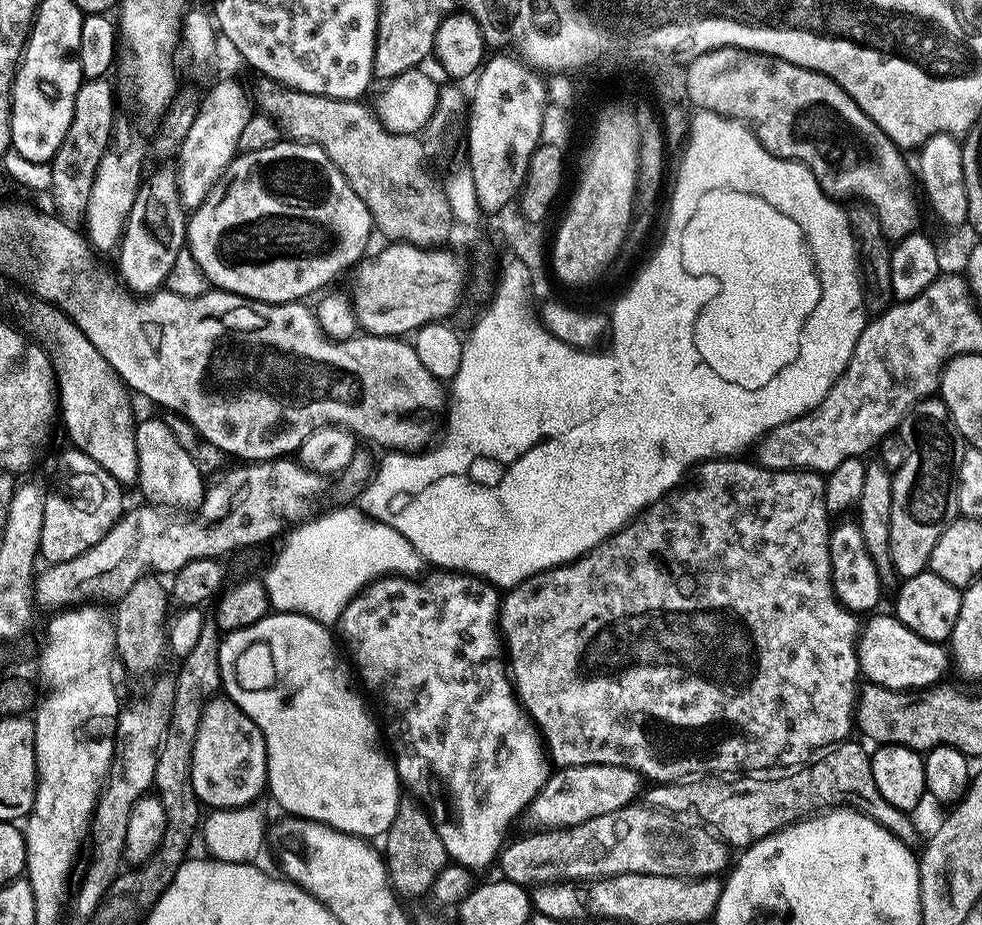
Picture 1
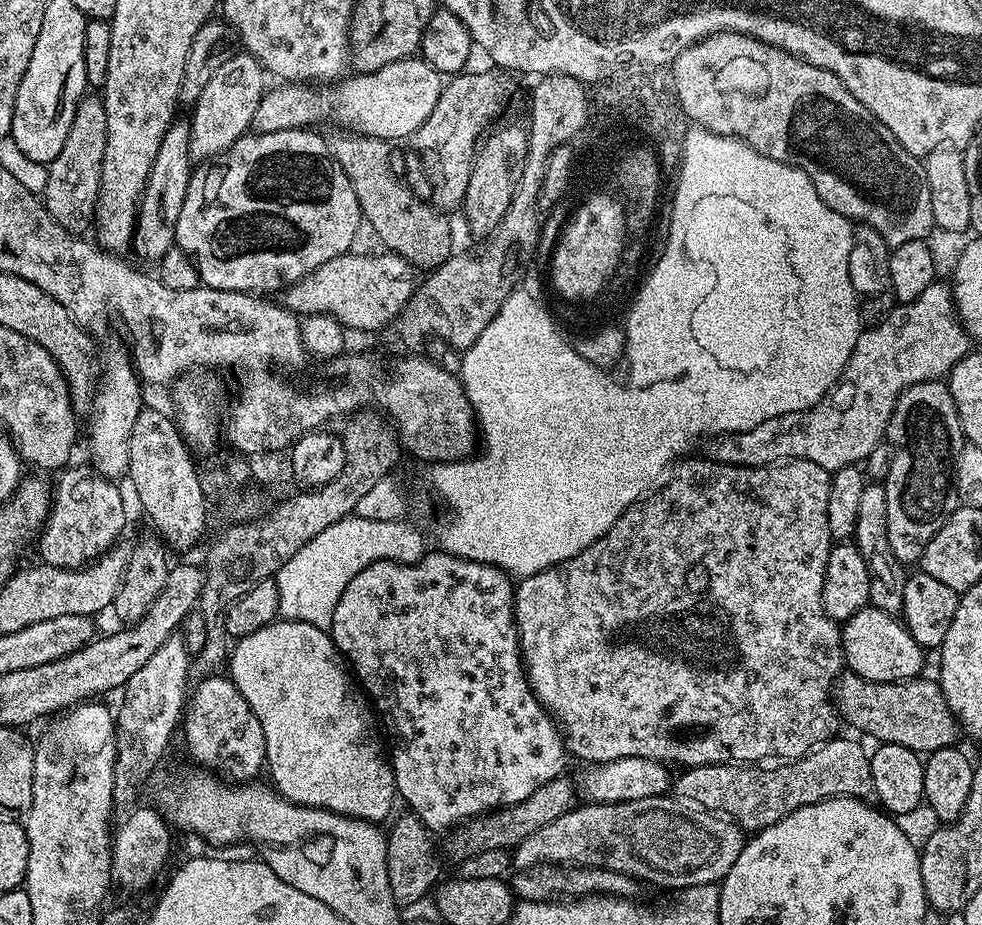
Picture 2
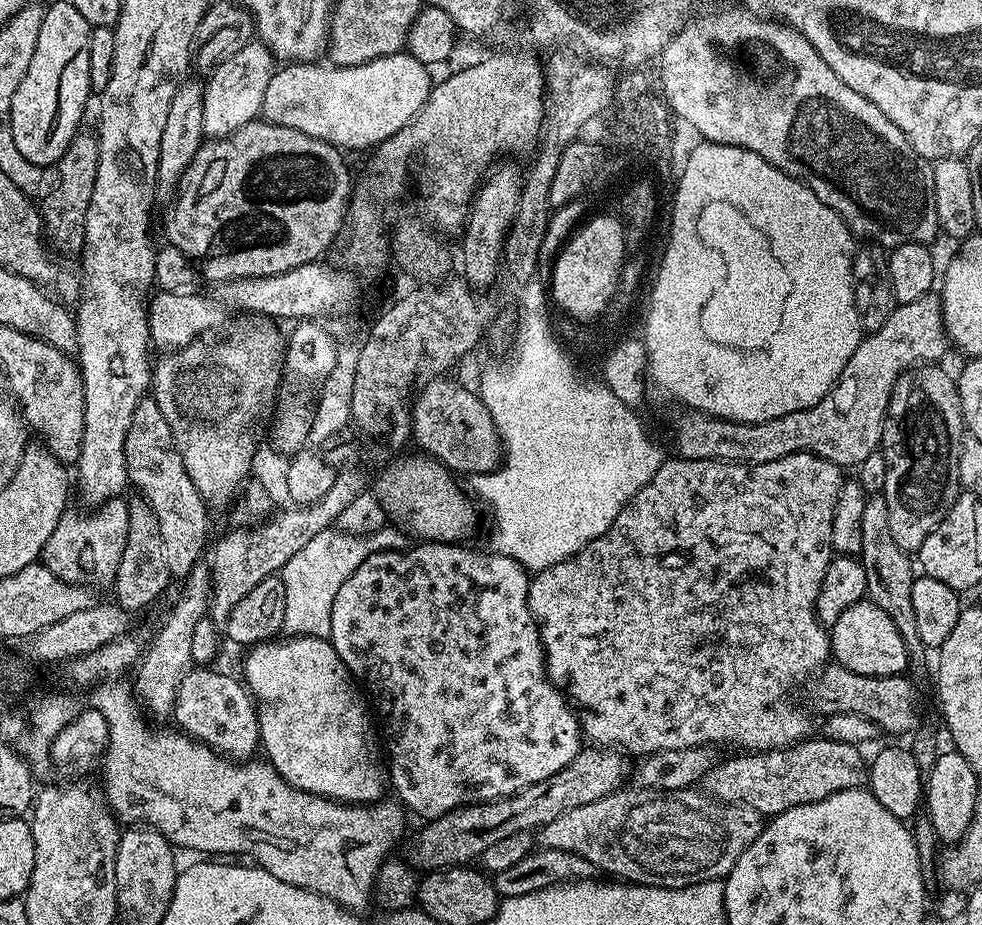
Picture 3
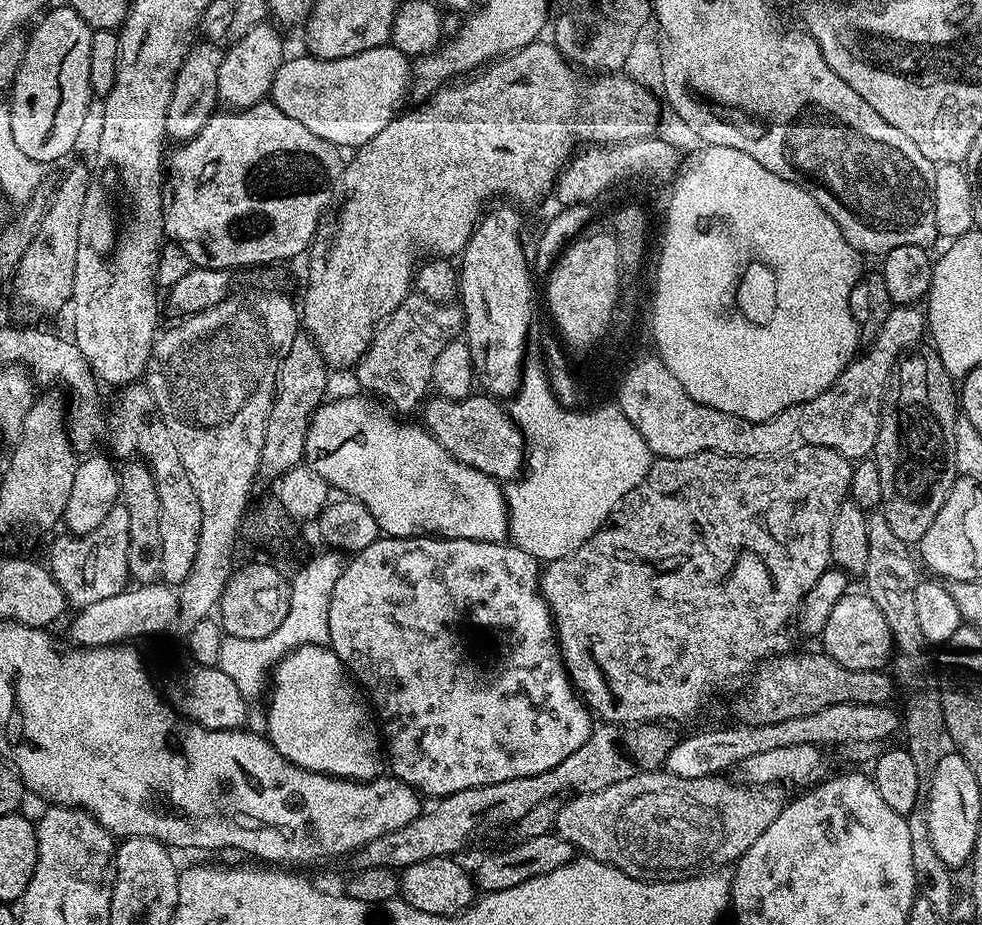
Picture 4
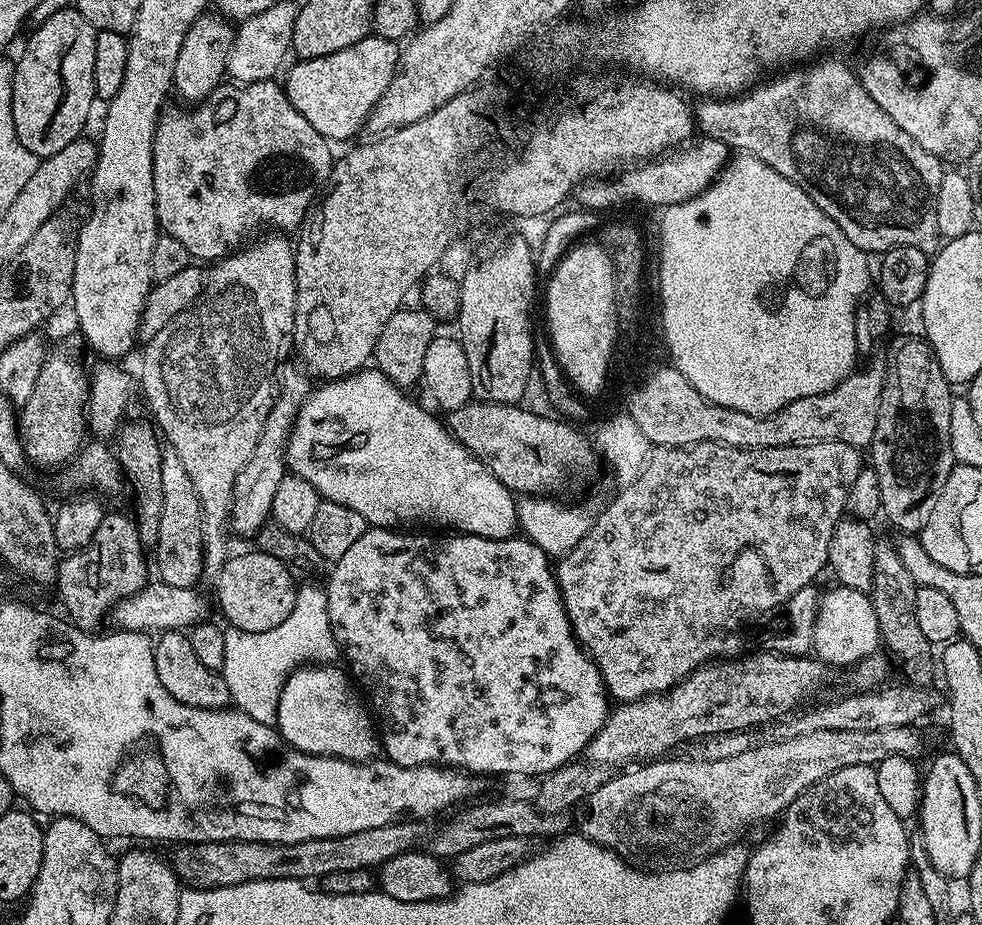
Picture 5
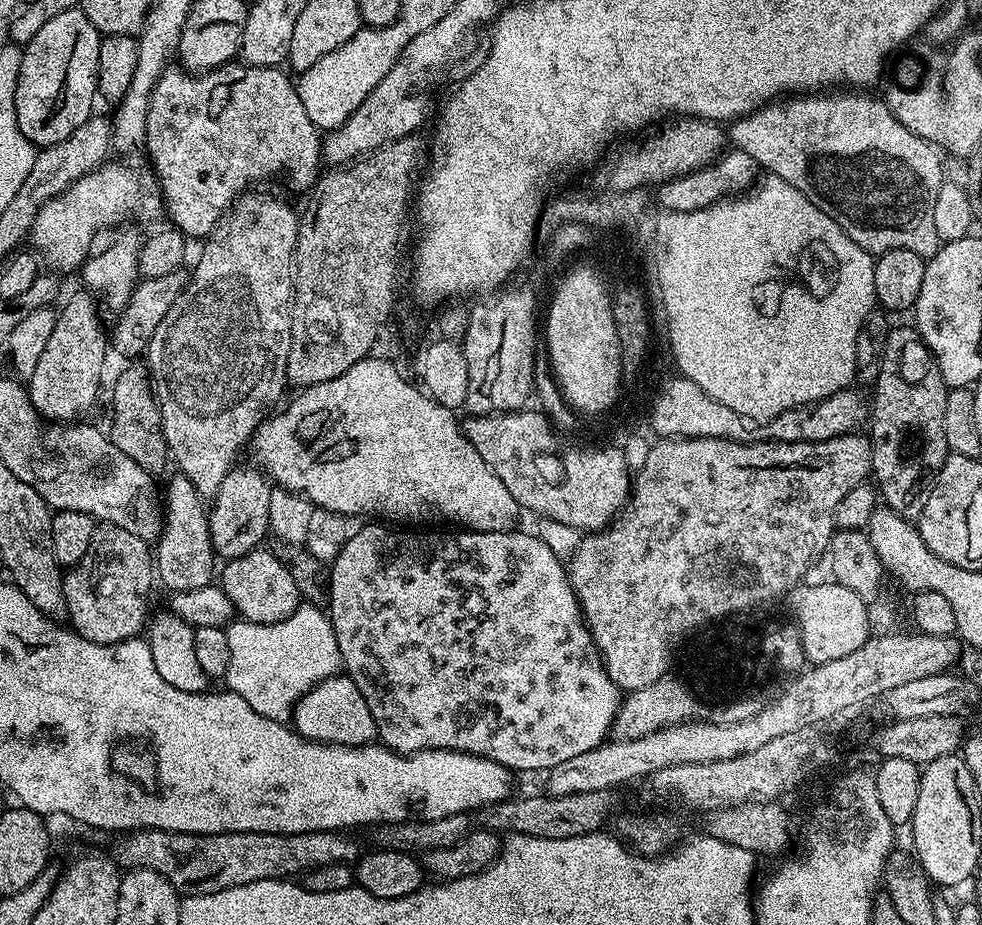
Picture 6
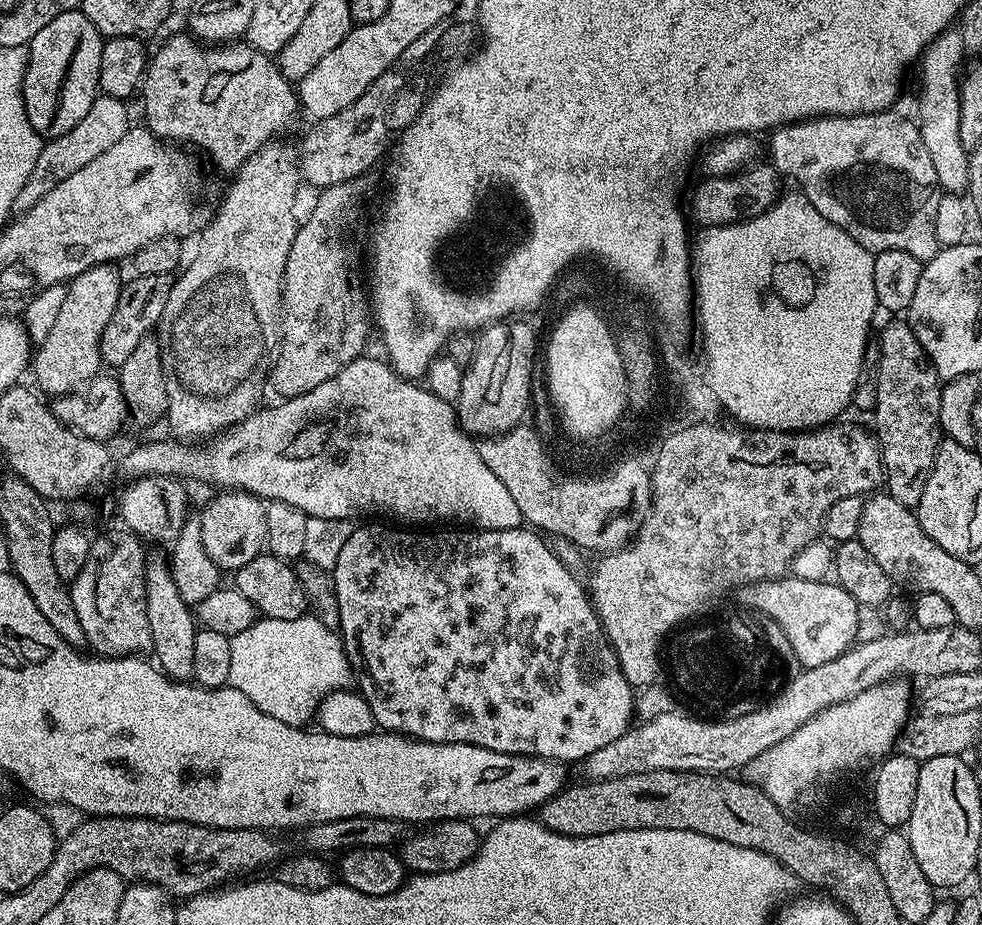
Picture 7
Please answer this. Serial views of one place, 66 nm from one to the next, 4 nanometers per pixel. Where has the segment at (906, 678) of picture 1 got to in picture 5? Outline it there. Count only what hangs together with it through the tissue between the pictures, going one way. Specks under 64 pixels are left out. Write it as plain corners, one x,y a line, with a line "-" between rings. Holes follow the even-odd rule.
832,586
829,592
823,593
812,639
815,659
822,660
829,666
835,664
854,666
859,660
877,655
880,647
878,614
874,614
872,597
869,593
839,586

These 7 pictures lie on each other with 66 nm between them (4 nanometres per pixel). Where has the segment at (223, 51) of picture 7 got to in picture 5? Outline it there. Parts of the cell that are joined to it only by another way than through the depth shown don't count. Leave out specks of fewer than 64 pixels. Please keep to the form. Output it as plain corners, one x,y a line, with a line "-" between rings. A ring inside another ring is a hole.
270,79
259,80
257,84
231,86
232,88
221,86
213,90
206,99
200,101
191,110
188,110
192,112
183,112
180,108
169,107
160,113
160,121
156,124
156,133
154,134
154,154
152,155
156,222
162,229
163,235
178,238
178,242
182,242
182,246
186,246
188,253
197,261
215,262
232,255
253,235
251,232
259,224
273,224
276,227
273,229
276,230
288,230
284,228
296,227
299,229
305,223
310,209
317,203
318,197
325,191
326,185
332,179
333,145
322,134
318,134
318,130
314,130
314,126
310,126
310,122
306,122
306,118
302,118
302,114
298,114
298,110
294,110
287,92
279,83
276,83
275,79

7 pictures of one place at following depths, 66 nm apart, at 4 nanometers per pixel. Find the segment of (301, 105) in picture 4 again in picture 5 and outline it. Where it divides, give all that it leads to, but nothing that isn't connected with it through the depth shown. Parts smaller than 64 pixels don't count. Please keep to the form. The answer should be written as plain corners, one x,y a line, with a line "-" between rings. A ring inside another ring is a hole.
369,34
352,48
296,62
292,69
287,69
288,81
283,81
282,87
294,110
298,110
318,134
330,142
348,140
367,125
378,98
386,94
386,88
394,78
399,60
397,41

